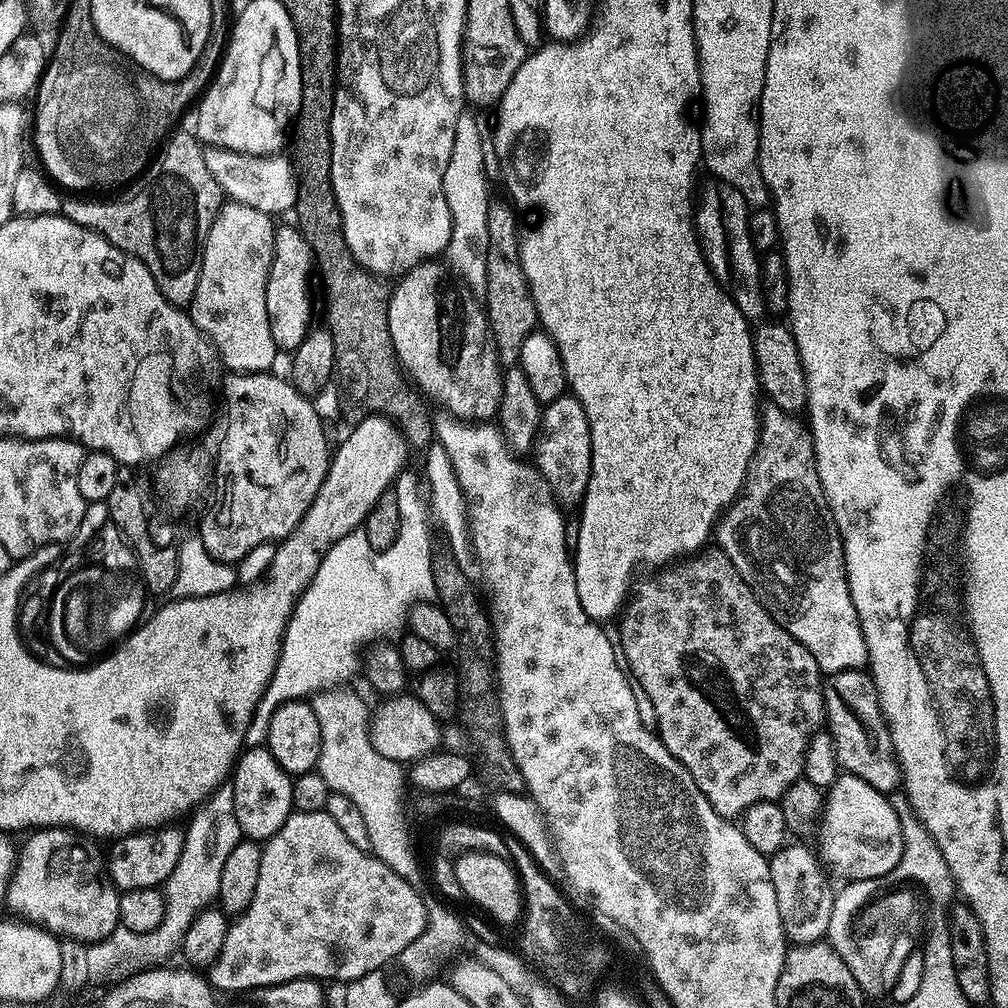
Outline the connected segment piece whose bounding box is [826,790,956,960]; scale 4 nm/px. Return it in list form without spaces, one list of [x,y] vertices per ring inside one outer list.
[[[897,790],[889,793],[888,797],[891,805],[894,806],[895,813],[898,814],[899,824],[902,826],[902,858],[899,859],[898,866],[888,875],[879,876],[876,879],[849,881],[843,885],[844,888],[842,890],[839,889],[836,892],[826,940],[842,960],[852,956],[852,948],[854,948],[854,946],[852,946],[852,940],[850,940],[850,936],[848,936],[848,930],[855,914],[859,912],[860,909],[866,907],[868,902],[880,891],[887,888],[894,888],[901,884],[908,884],[910,880],[922,886],[924,888],[924,911],[922,920],[932,920],[932,896],[936,896],[936,900],[944,900],[944,896],[948,896],[954,900],[956,896],[956,887],[952,875],[950,874],[949,866],[946,864],[942,852],[938,850],[937,844],[926,830],[924,824],[921,823],[914,814],[907,796],[905,796],[903,791]]]

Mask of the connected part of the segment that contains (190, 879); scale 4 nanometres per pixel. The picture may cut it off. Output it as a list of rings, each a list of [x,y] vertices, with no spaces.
[[[231,787],[217,788],[191,813],[188,822],[178,866],[174,866],[174,874],[170,874],[170,878],[162,886],[166,898],[166,914],[162,922],[146,934],[134,934],[134,930],[117,926],[105,940],[89,944],[90,981],[108,986],[133,976],[135,972],[145,972],[148,968],[163,965],[167,961],[164,959],[181,947],[183,936],[200,912],[213,907],[218,897],[218,882],[222,882],[222,865],[242,839],[238,818],[234,814]]]

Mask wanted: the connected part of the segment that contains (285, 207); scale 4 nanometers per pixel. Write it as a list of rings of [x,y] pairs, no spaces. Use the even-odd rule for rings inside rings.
[[[204,148],[206,170],[214,174],[214,182],[224,191],[229,201],[246,206],[254,206],[254,210],[262,210],[269,214],[276,212],[291,213],[296,206],[296,174],[294,165],[287,155],[248,156],[244,152],[235,152],[229,148]]]

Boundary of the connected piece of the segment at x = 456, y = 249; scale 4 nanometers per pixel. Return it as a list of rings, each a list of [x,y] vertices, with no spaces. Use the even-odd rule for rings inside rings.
[[[461,114],[458,118],[458,126],[454,126],[454,150],[450,154],[450,162],[446,166],[446,174],[444,175],[444,193],[446,194],[446,202],[450,206],[450,214],[452,215],[452,233],[450,234],[450,242],[446,249],[447,263],[450,265],[451,271],[462,281],[465,288],[469,288],[472,295],[477,298],[483,298],[486,294],[486,254],[488,253],[488,231],[486,230],[486,214],[488,213],[488,201],[490,193],[488,193],[488,176],[484,173],[484,144],[486,148],[486,136],[480,133],[480,124],[474,117],[469,114]]]

